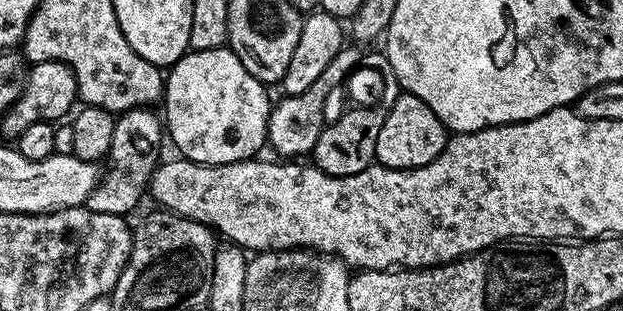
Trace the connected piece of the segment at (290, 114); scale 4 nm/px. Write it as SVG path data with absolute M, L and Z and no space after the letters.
M344 47L341 51L337 51L337 55L333 55L333 59L329 63L329 67L325 67L325 71L321 71L321 75L313 82L305 91L301 91L301 95L280 96L280 101L274 102L271 115L267 119L267 141L283 159L299 159L302 153L310 154L315 148L317 139L321 135L325 124L322 115L322 108L325 107L326 96L329 95L334 88L342 86L346 82L347 77L360 64L359 53L351 47Z

